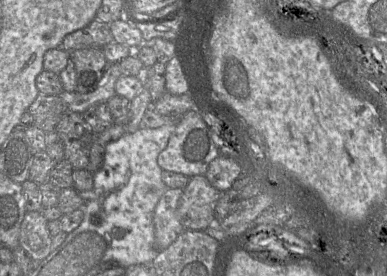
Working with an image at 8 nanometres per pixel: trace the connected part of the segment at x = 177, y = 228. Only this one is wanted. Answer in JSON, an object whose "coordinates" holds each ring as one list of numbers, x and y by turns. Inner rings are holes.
{"coordinates":[[168,188,156,205,153,223,155,248,163,251,185,230,179,218,177,207,183,193,181,188]]}

